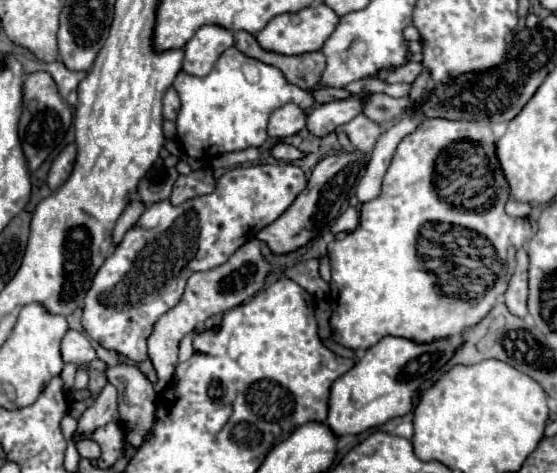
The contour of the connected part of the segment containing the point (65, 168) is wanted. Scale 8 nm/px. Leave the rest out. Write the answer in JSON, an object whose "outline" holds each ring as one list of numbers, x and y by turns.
{"outline":[[68,144,56,156,56,160,50,166,50,172,48,172,48,186,50,186,50,190,60,188,68,180,68,176,72,172,72,166,74,166,74,160,76,160,76,146]]}

